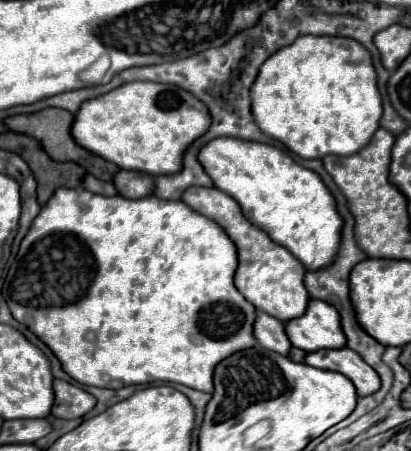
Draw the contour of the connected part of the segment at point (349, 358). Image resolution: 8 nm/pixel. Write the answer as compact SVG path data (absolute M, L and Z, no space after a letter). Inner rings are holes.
M347 347L309 353L305 357L305 363L311 367L343 373L345 377L349 377L353 381L359 397L371 395L371 393L379 391L379 387L381 387L381 379L375 373L375 369L371 369L371 365L367 365L363 361L363 357L359 357L359 353L355 353L353 349L347 349Z

